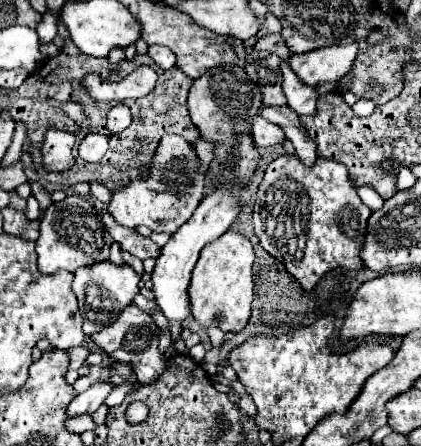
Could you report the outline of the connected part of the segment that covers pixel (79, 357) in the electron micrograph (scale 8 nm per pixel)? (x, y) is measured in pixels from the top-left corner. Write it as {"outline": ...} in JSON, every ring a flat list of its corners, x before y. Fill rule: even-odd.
{"outline":[[76,347,76,349,70,349,68,351,68,357,70,357,70,369,78,369,84,361,86,361,86,357,88,357,88,349,86,347]]}

